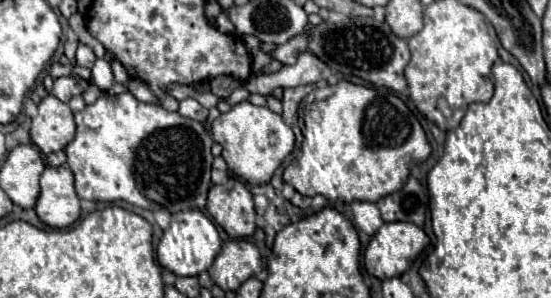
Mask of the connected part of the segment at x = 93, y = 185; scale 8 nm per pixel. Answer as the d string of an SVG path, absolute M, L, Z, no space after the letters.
M130 91L126 93L120 93L120 95L100 95L96 103L92 105L86 105L84 111L76 113L74 115L76 119L76 137L72 143L66 145L66 157L68 157L68 167L72 169L74 173L74 179L76 179L76 193L80 199L90 199L90 201L126 201L126 203L132 203L132 205L138 205L138 207L144 207L144 209L150 209L150 211L158 211L158 209L164 209L164 211L170 211L170 213L176 213L180 209L184 209L186 201L188 199L194 199L198 195L204 195L208 189L210 189L210 169L212 169L212 153L210 153L210 147L212 147L212 137L210 133L206 131L204 123L200 121L192 121L192 119L186 119L182 117L180 113L172 113L172 111L166 111L164 107L160 105L154 105L154 103L142 103L138 101Z

